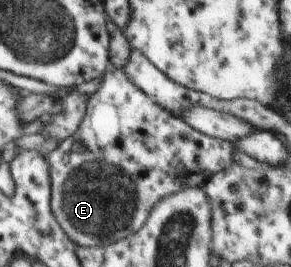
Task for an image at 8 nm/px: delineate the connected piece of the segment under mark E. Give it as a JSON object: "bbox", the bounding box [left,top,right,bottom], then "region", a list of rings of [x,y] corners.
{"bbox":[45,68,235,246],"region":[[[109,68],[104,81],[91,94],[85,117],[76,132],[45,157],[50,167],[50,208],[55,219],[78,246],[111,245],[139,231],[150,211],[165,197],[185,188],[201,187],[215,172],[235,165],[233,144],[189,127],[139,89],[122,69]]]}

